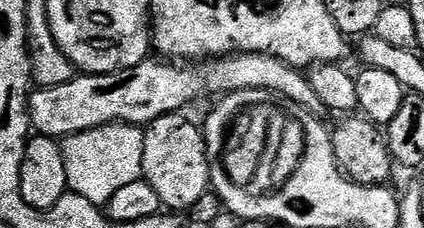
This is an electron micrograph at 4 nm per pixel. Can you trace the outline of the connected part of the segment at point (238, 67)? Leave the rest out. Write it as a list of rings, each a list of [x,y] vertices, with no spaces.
[[[238,52],[203,62],[188,62],[183,66],[160,58],[149,58],[121,72],[107,72],[101,76],[76,74],[65,84],[37,87],[28,98],[29,123],[37,135],[62,140],[111,123],[147,126],[160,116],[184,110],[199,96],[216,98],[242,90],[273,92],[286,97],[288,103],[296,108],[309,108],[317,114],[323,113],[326,108],[322,98],[314,94],[314,86],[301,69],[291,68],[273,56]]]

